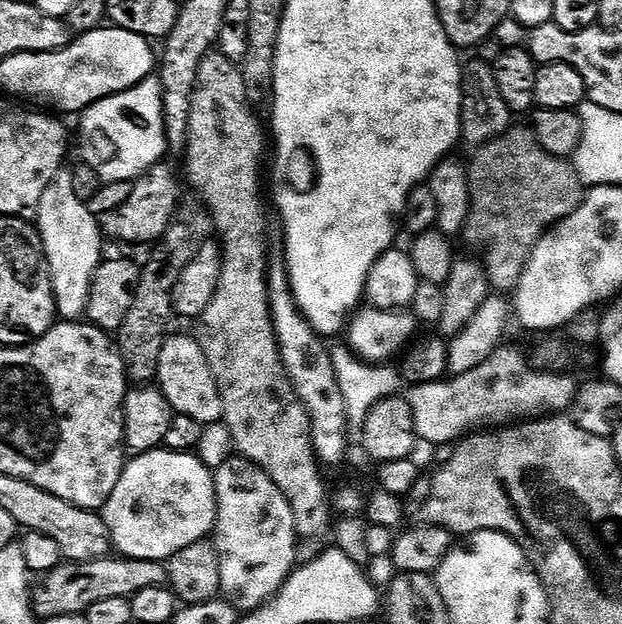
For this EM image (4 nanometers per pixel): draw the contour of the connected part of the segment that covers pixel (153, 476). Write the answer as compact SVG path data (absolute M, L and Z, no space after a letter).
M150 449L134 456L121 473L103 510L112 548L120 556L164 562L175 551L206 540L217 519L213 473L193 453Z

